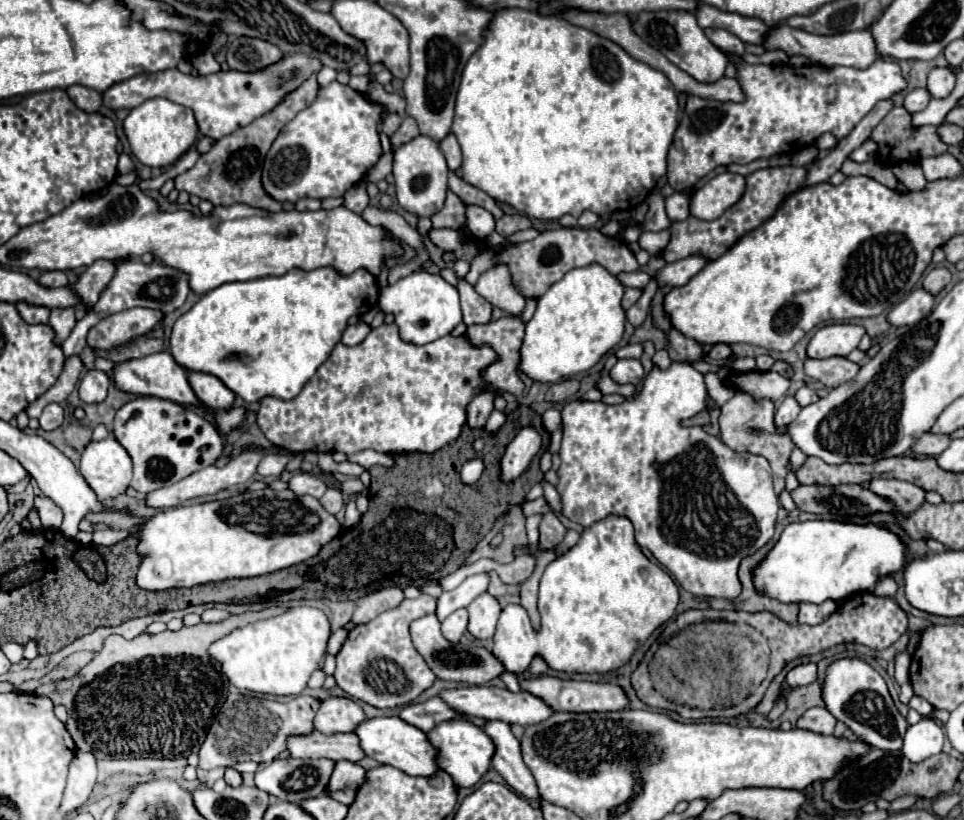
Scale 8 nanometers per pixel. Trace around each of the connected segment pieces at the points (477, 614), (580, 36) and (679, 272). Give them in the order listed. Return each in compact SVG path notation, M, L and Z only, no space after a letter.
M481 593L467 607L469 611L469 633L477 639L489 639L495 633L495 625L501 613L497 599L491 593Z
M503 9L495 13L493 21L487 25L483 45L471 55L471 59L463 69L451 131L455 133L463 151L463 165L461 165L463 181L483 189L495 201L507 203L517 211L529 215L531 219L559 219L565 213L579 217L583 211L593 211L597 215L627 211L643 203L647 199L647 193L655 187L657 179L667 173L667 151L673 141L673 133L677 129L677 115L679 115L677 91L671 85L671 81L667 81L663 73L653 71L647 63L641 63L631 55L627 55L617 43L589 29L571 25L569 21L563 21L561 17L555 15L539 15L527 9Z
M693 253L681 261L669 263L667 267L663 267L657 273L657 281L659 285L669 285L669 287L683 287L691 281L693 275L697 275L705 265L709 263L709 259L705 259L699 253Z

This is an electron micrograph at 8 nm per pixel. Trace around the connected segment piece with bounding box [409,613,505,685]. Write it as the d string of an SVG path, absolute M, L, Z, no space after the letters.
M435 613L423 615L419 619L415 619L409 625L409 633L413 639L413 645L417 649L417 653L425 659L425 663L429 665L429 669L445 681L461 681L461 683L469 683L469 685L485 685L491 679L497 679L499 675L505 673L503 663L485 647L475 647L475 643L449 643L443 635L441 635L441 623L437 619Z

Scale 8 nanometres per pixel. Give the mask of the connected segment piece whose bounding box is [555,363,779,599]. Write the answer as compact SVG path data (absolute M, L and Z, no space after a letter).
M671 363L667 369L653 365L645 375L641 391L619 405L605 405L601 401L567 403L563 407L561 467L557 469L559 481L555 489L559 493L563 517L587 527L609 513L623 515L633 523L637 543L649 549L685 591L699 597L733 599L741 593L741 583L737 579L739 561L773 537L779 499L773 491L771 467L765 457L735 453L719 437L679 423L681 419L713 407L715 401L705 389L703 375L689 363Z

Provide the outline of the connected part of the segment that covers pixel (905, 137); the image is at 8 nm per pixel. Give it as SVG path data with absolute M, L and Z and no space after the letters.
M893 107L885 119L873 129L871 139L879 145L879 159L883 163L915 161L917 157L939 155L947 145L935 133L937 127L913 127L911 115L903 107Z

